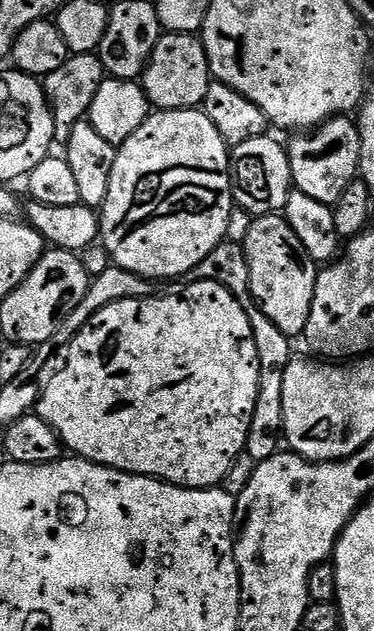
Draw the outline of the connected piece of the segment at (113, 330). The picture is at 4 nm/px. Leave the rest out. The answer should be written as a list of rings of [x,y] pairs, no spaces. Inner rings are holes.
[[[194,280],[186,285],[182,292],[177,292],[174,296],[158,294],[144,300],[111,302],[103,306],[103,310],[99,310],[99,314],[95,314],[91,322],[87,322],[87,326],[83,326],[83,330],[79,330],[79,334],[70,342],[64,353],[65,365],[50,375],[37,400],[35,412],[56,430],[62,445],[68,451],[70,448],[74,457],[89,460],[92,464],[102,464],[104,468],[129,472],[133,476],[151,476],[155,480],[164,480],[166,484],[177,484],[181,488],[215,488],[224,481],[231,466],[235,466],[235,458],[239,458],[239,454],[245,451],[261,377],[259,350],[255,350],[251,322],[237,299],[214,280]]]

